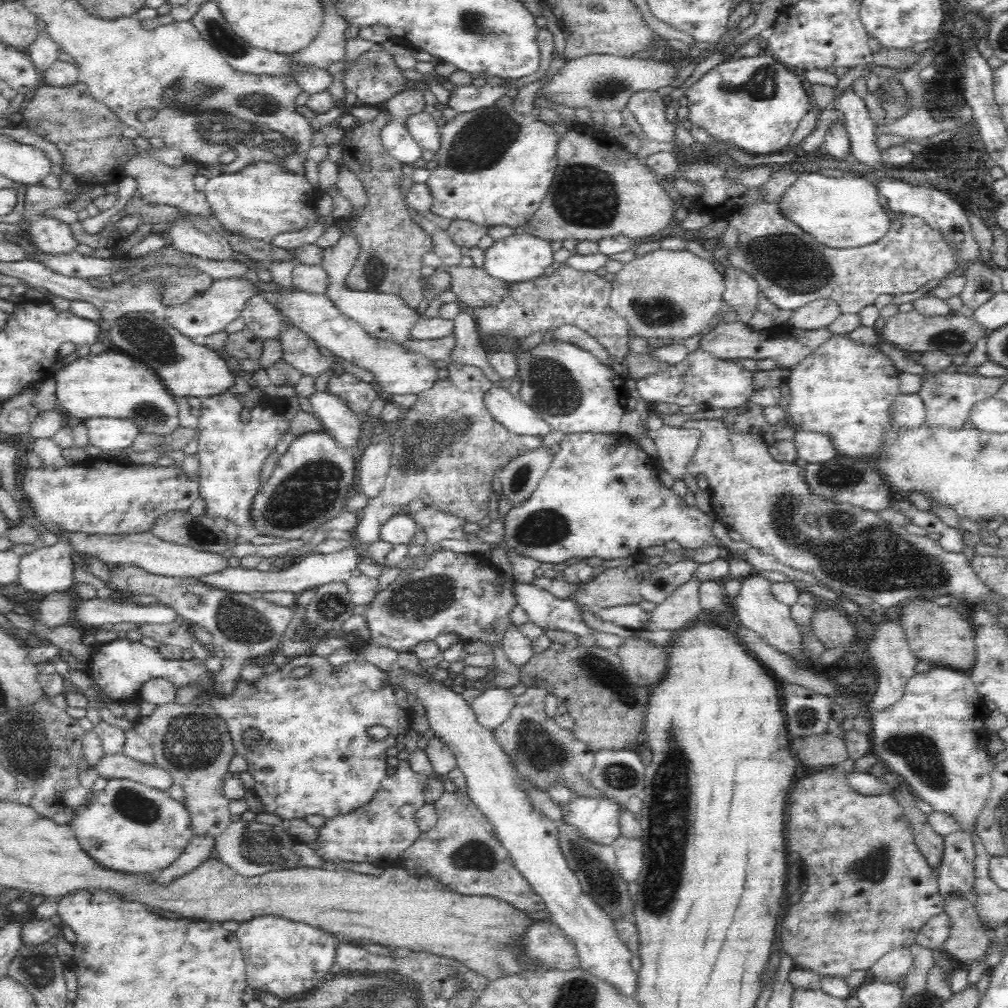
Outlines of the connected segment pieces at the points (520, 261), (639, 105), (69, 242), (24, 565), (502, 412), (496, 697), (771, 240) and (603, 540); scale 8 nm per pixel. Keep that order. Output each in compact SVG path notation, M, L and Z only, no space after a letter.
M526 232L510 235L501 239L486 252L483 268L492 278L510 284L524 283L542 277L544 270L555 264L551 243Z
M657 91L635 92L628 100L627 108L634 114L650 141L673 144L679 136L677 128L667 118L667 108Z
M54 216L37 218L25 227L25 236L29 243L45 254L70 254L78 244L70 226Z
M65 540L52 546L42 546L21 558L17 583L38 594L66 592L75 584L76 561L71 544Z
M492 387L485 403L494 419L511 433L543 437L551 431L550 425L537 412L524 404L520 396L512 396L509 390Z
M493 686L484 692L474 693L469 704L480 726L492 732L507 720L514 705L509 688Z
M782 196L774 202L758 202L750 208L740 209L730 218L738 233L738 245L729 253L728 260L734 267L754 277L764 296L782 310L795 311L814 300L830 299L838 303L841 314L858 314L862 308L875 304L880 294L898 296L916 292L933 278L942 278L958 267L954 249L948 247L942 233L930 228L920 217L903 215L902 218L895 218L881 240L866 247L828 248L786 219L778 207L780 200Z
M579 432L564 435L560 450L553 454L550 466L526 502L511 508L504 518L504 540L520 556L534 558L538 562L558 564L570 558L600 558L616 560L630 558L651 546L662 546L670 540L678 542L686 550L715 546L723 554L725 546L712 533L712 521L695 505L686 505L673 489L664 487L658 479L660 468L653 457L638 445L637 438L620 432L595 435Z

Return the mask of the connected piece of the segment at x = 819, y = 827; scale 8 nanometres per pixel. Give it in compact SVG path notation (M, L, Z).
M834 765L834 768L824 768L822 772L816 772L808 778L802 778L796 782L792 792L788 794L788 849L794 852L796 859L802 863L801 869L803 877L806 878L807 888L803 893L798 893L796 900L783 909L780 924L778 925L777 944L779 950L784 952L792 959L798 968L808 969L816 972L821 977L828 976L848 976L854 970L866 970L872 968L882 956L888 952L902 947L909 948L915 943L915 938L922 928L922 925L932 916L945 910L945 902L940 889L938 889L937 870L930 867L926 857L920 852L913 839L913 832L910 830L906 815L898 801L889 793L883 792L876 796L864 796L856 792L847 781L847 773L841 765Z

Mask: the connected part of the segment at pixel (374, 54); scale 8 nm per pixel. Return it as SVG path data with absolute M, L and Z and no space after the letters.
M378 46L364 52L352 63L347 63L344 60L343 70L342 82L345 90L354 94L357 98L357 104L362 106L380 108L388 100L393 99L396 94L406 91L412 85L410 80L402 75L402 69L396 65L394 56Z

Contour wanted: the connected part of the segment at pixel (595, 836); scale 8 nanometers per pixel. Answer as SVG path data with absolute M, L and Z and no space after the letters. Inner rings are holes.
M578 796L563 806L562 811L562 822L574 826L596 844L612 845L621 835L620 803L612 798Z

